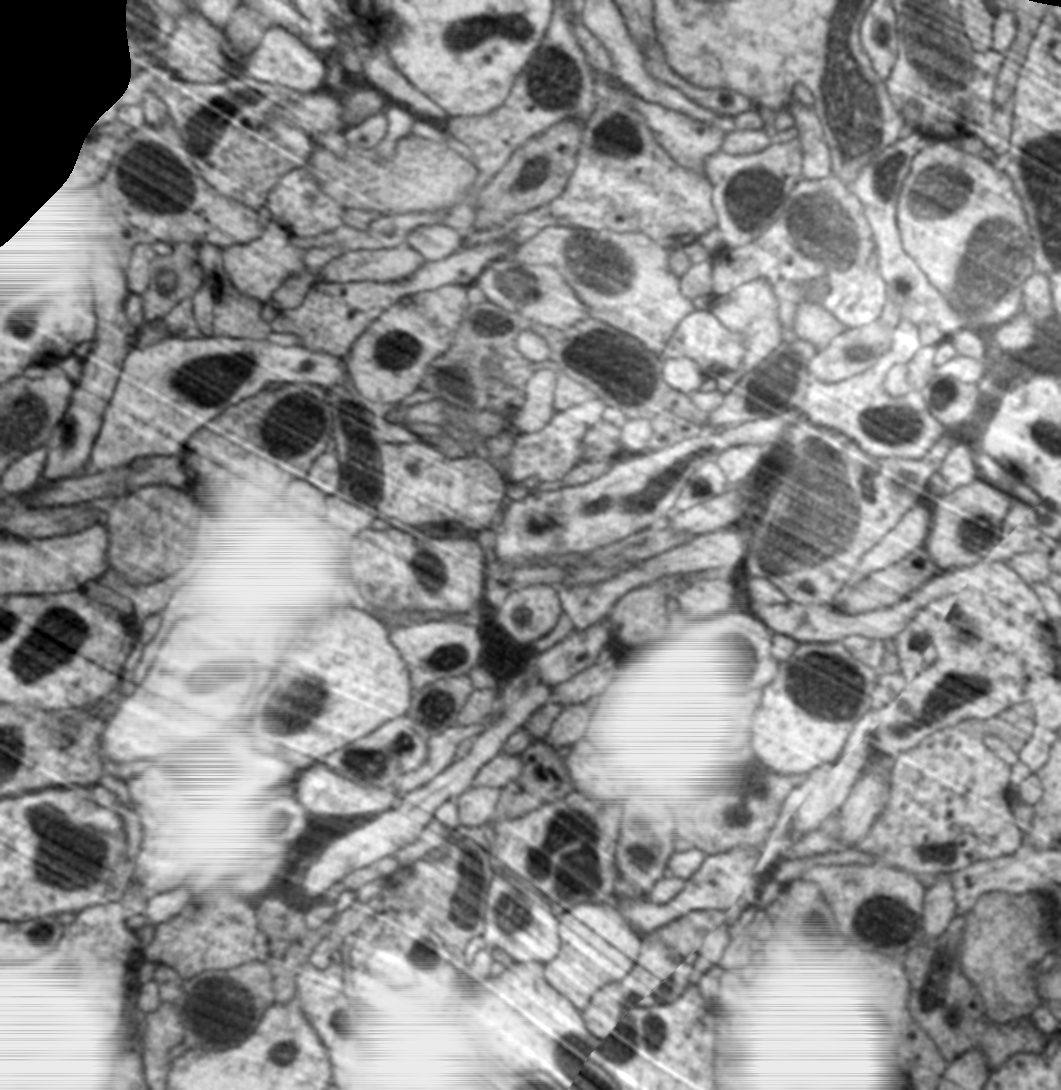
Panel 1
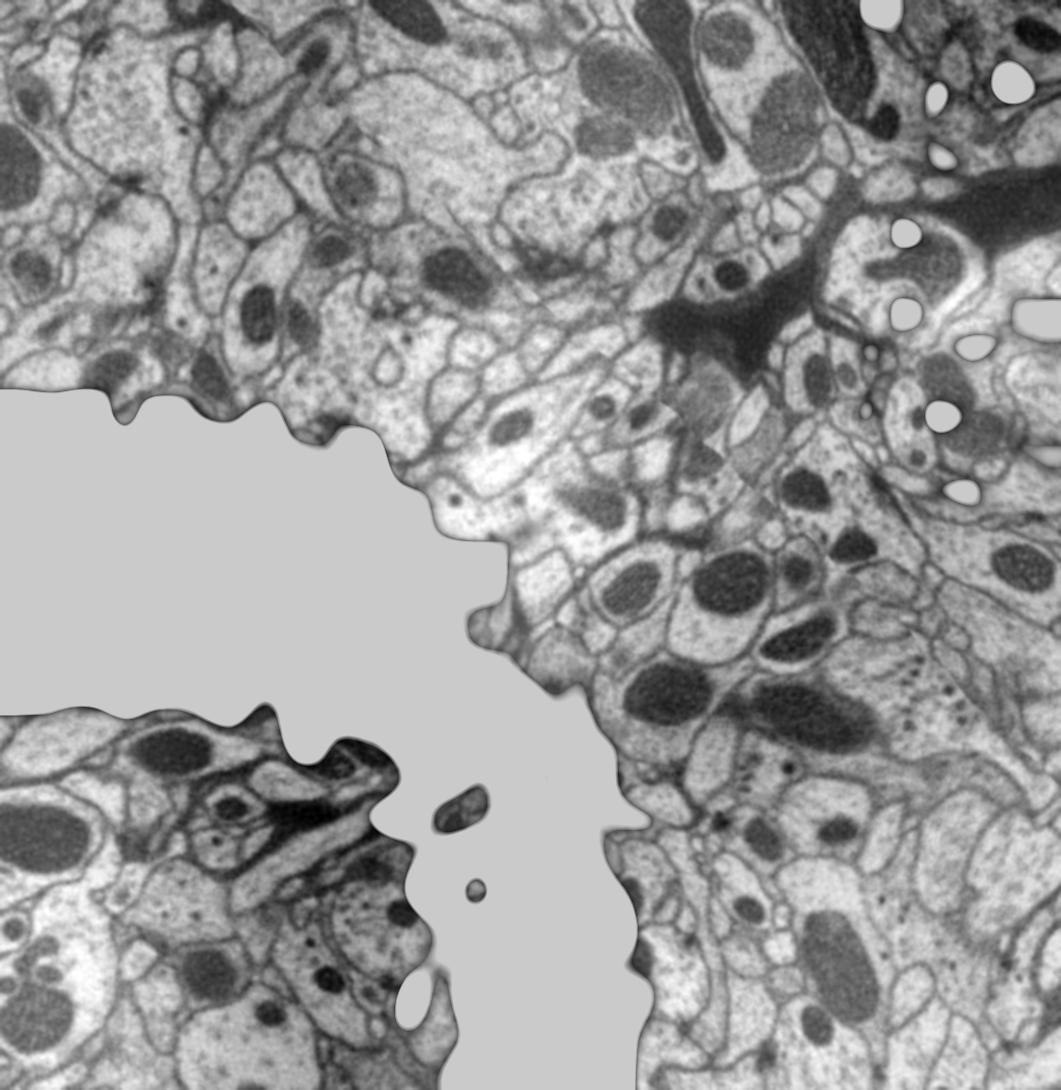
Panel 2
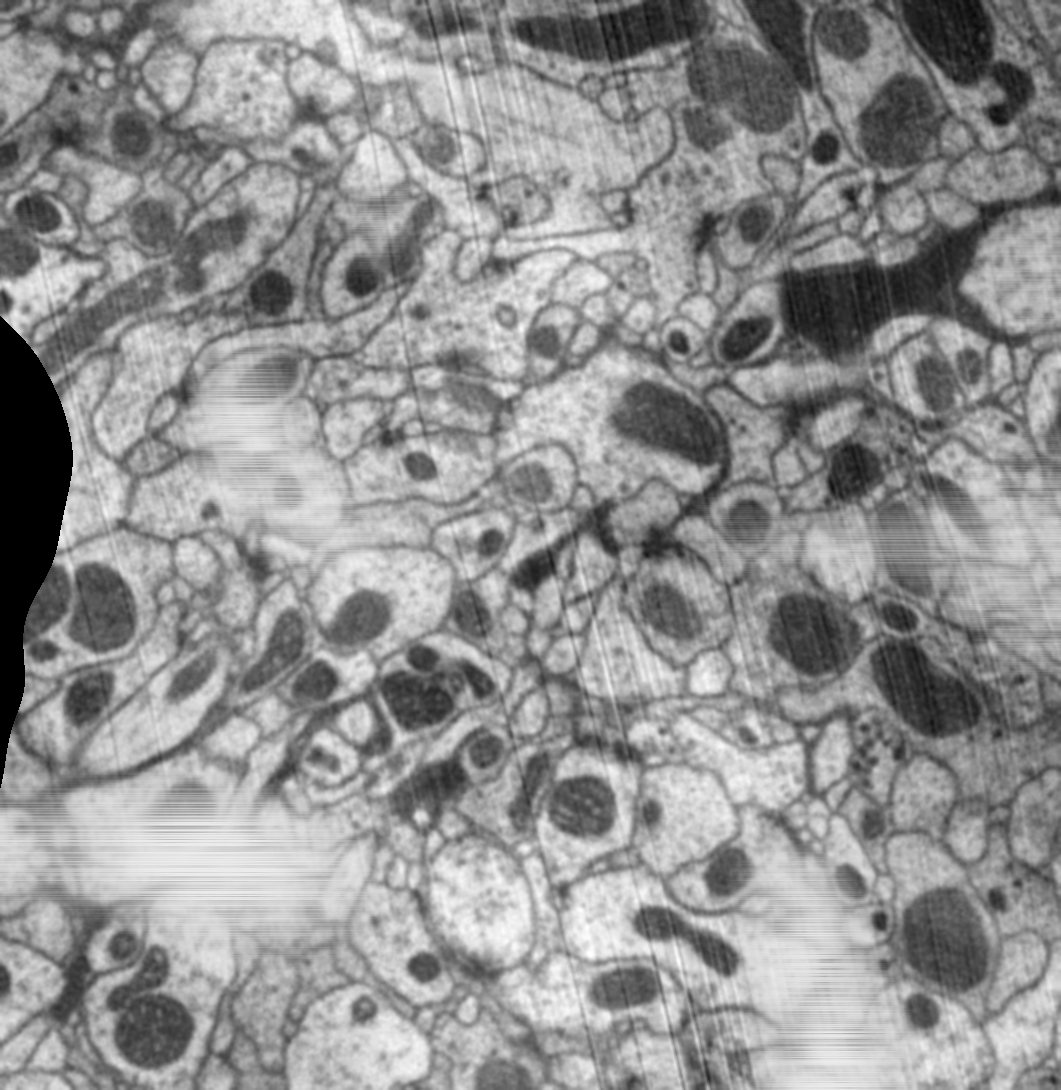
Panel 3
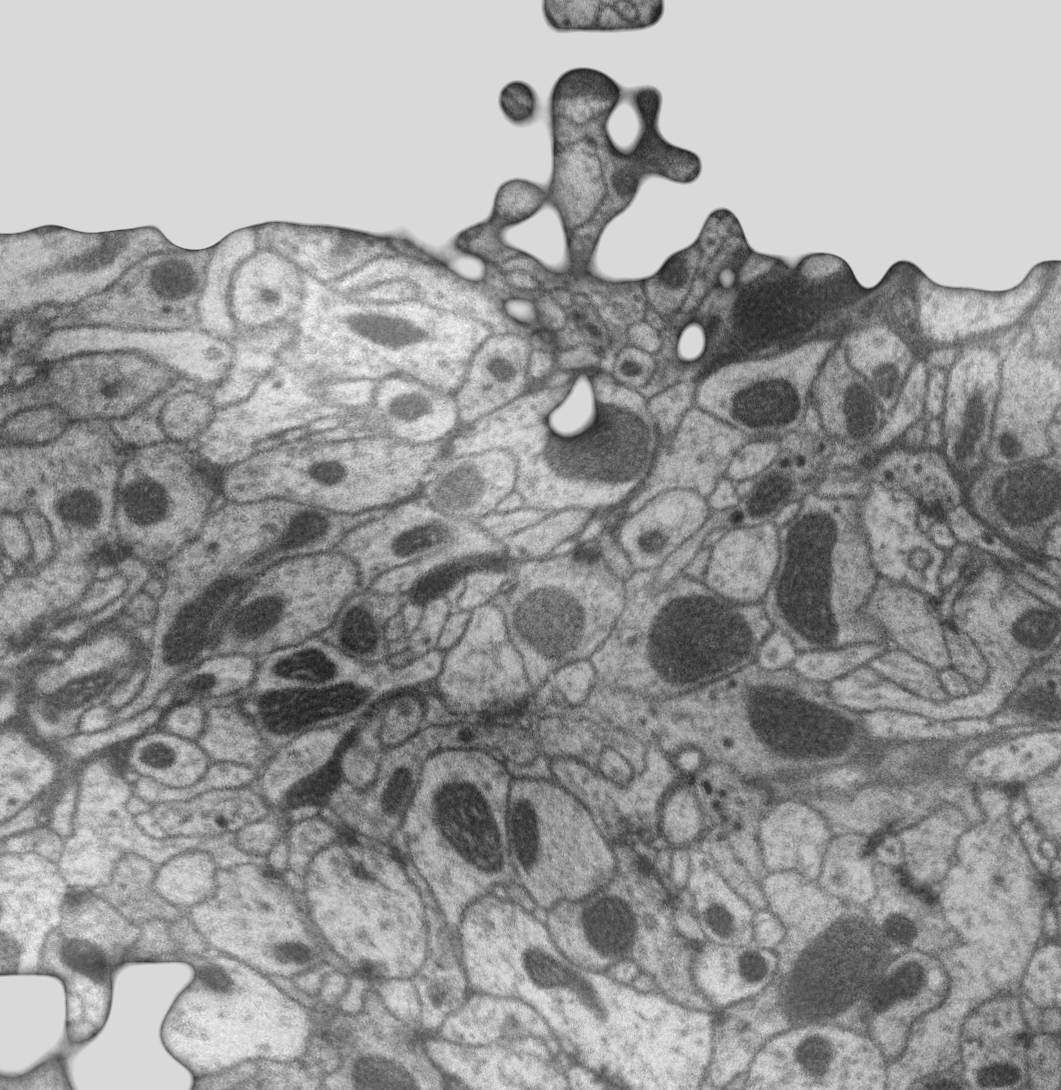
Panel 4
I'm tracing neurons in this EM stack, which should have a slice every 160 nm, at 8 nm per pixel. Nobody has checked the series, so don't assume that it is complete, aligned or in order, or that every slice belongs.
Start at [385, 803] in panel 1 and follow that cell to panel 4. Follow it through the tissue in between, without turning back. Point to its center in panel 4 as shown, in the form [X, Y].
[187, 720]

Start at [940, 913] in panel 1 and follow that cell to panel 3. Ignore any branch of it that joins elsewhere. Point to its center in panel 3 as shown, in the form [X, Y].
[966, 830]

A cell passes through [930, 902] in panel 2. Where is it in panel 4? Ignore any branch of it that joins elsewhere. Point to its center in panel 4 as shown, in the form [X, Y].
[930, 844]

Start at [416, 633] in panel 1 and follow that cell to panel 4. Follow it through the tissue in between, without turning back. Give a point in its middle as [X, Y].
[411, 533]

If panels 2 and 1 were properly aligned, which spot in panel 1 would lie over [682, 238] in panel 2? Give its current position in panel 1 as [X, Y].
[831, 383]

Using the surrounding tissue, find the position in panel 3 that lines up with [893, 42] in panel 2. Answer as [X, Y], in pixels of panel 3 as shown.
[1029, 25]

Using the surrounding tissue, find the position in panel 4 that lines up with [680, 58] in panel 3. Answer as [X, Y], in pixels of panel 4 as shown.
[598, 103]

